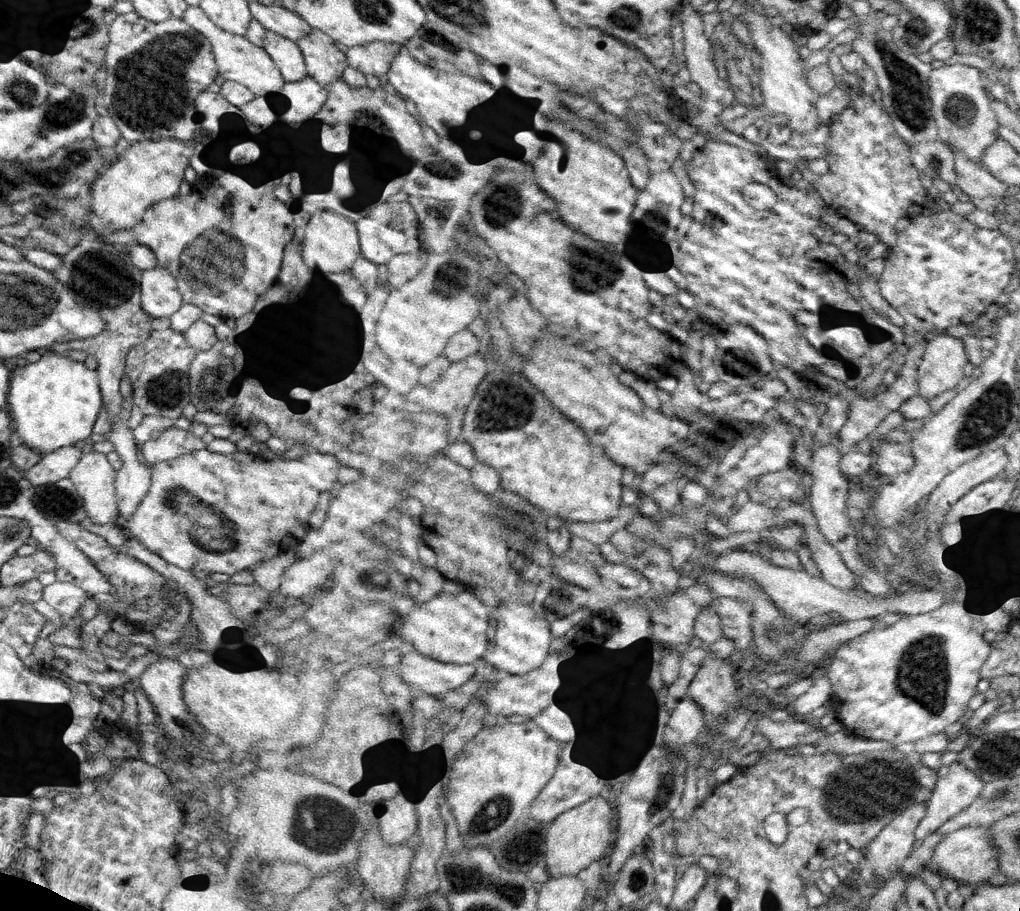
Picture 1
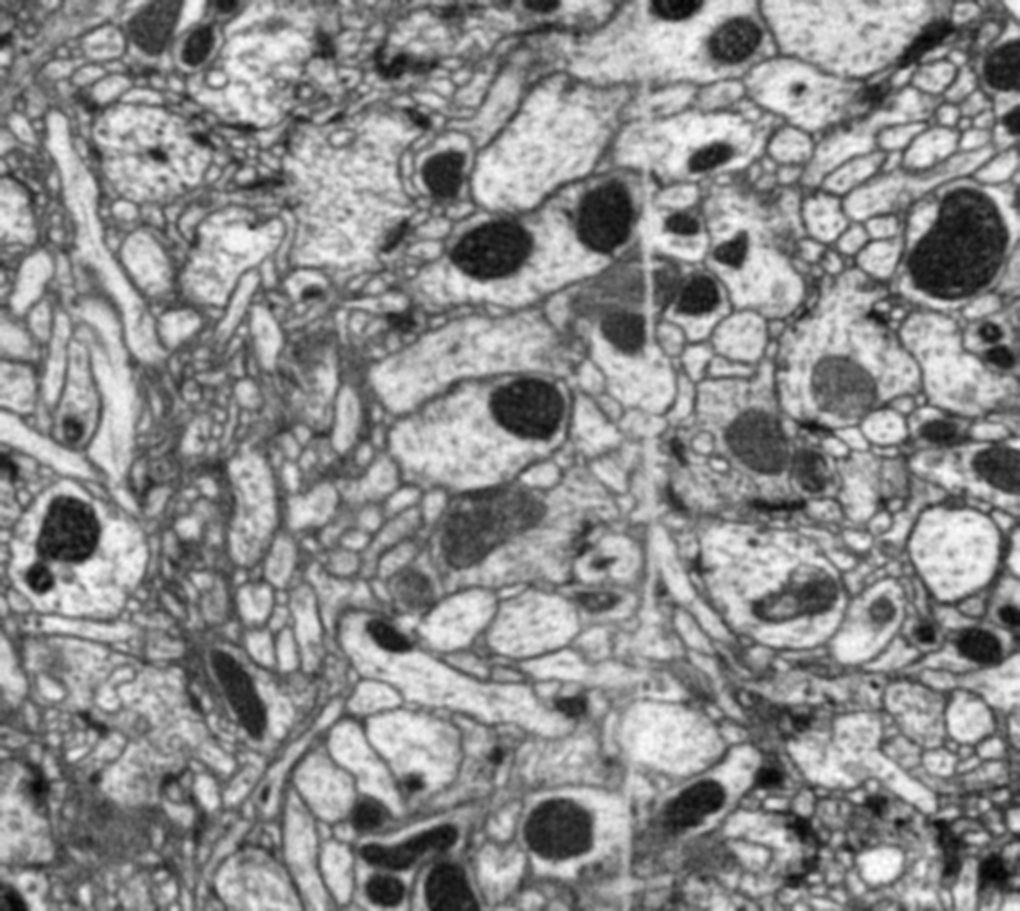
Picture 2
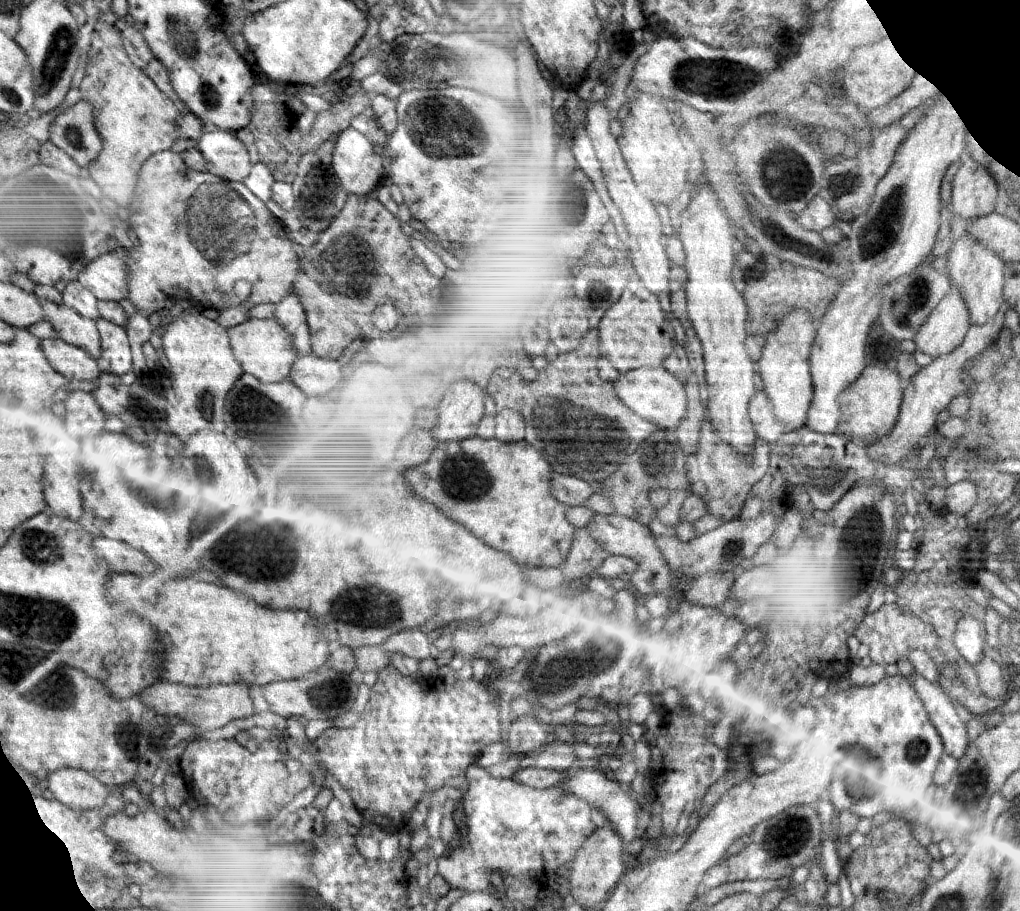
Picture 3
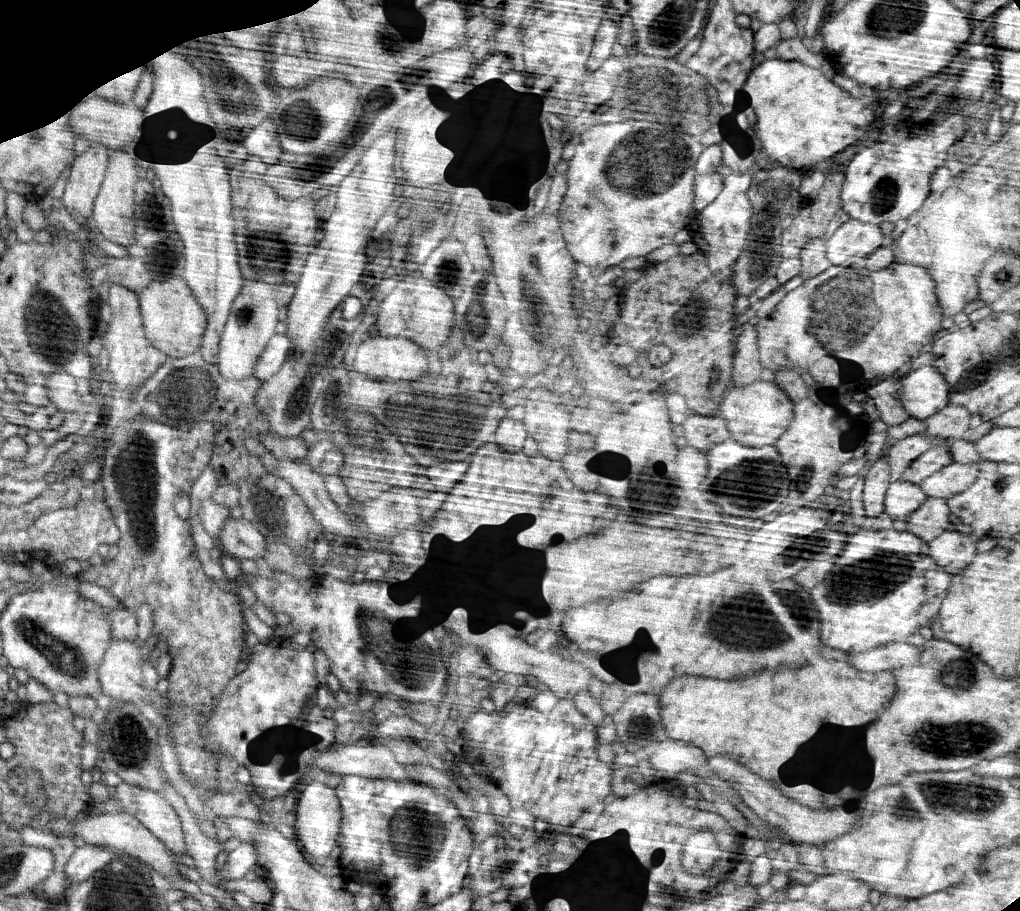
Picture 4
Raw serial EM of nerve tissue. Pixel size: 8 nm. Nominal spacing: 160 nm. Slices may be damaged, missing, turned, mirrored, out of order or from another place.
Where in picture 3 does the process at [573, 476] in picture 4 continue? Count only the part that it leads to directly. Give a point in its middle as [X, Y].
[416, 448]

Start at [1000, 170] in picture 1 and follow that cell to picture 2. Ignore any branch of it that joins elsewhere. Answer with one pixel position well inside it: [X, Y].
[106, 44]

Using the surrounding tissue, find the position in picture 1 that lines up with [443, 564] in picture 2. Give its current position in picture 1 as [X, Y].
[546, 568]

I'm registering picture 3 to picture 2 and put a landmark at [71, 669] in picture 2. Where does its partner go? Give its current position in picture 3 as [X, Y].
[965, 669]

